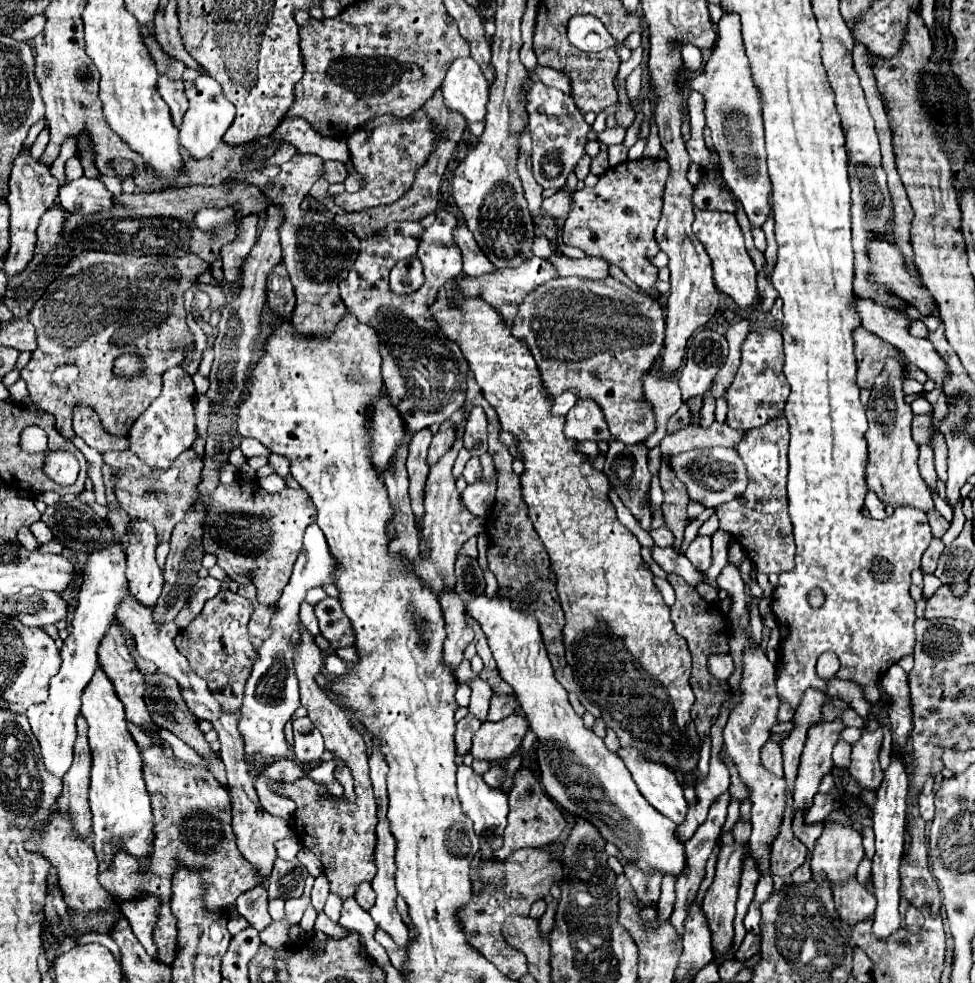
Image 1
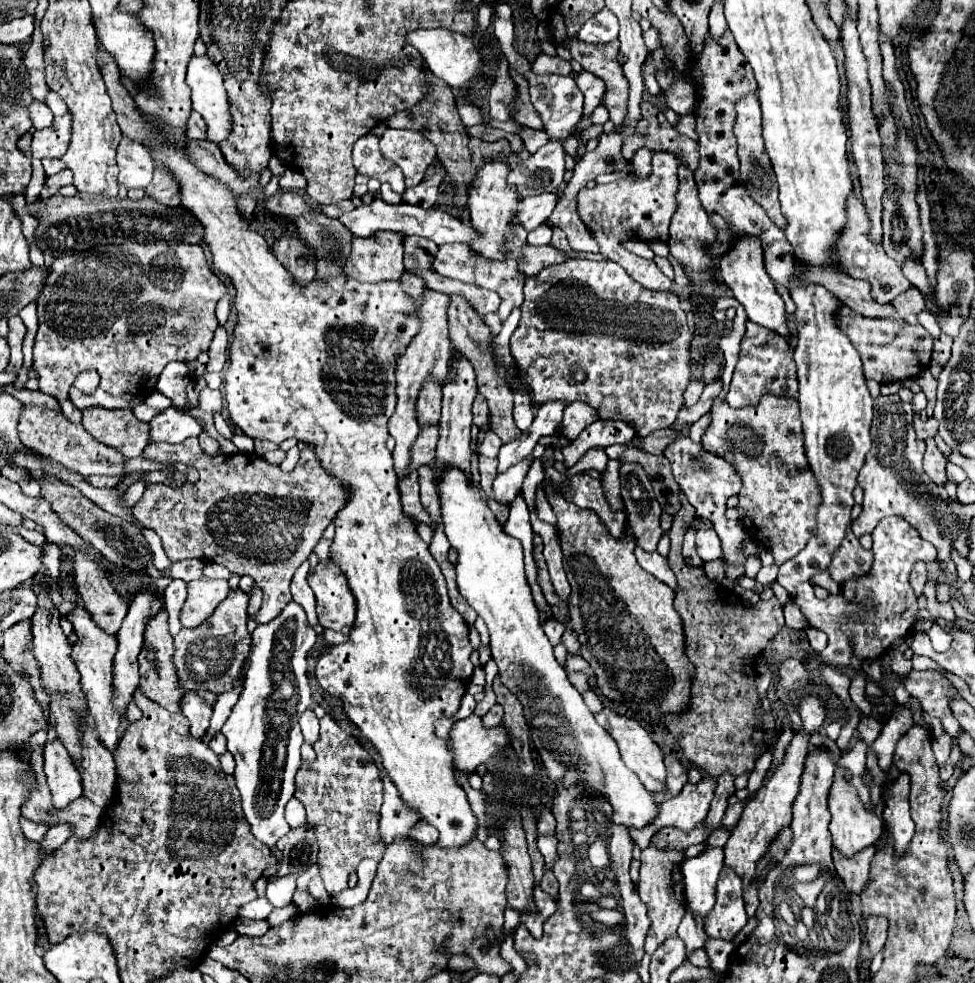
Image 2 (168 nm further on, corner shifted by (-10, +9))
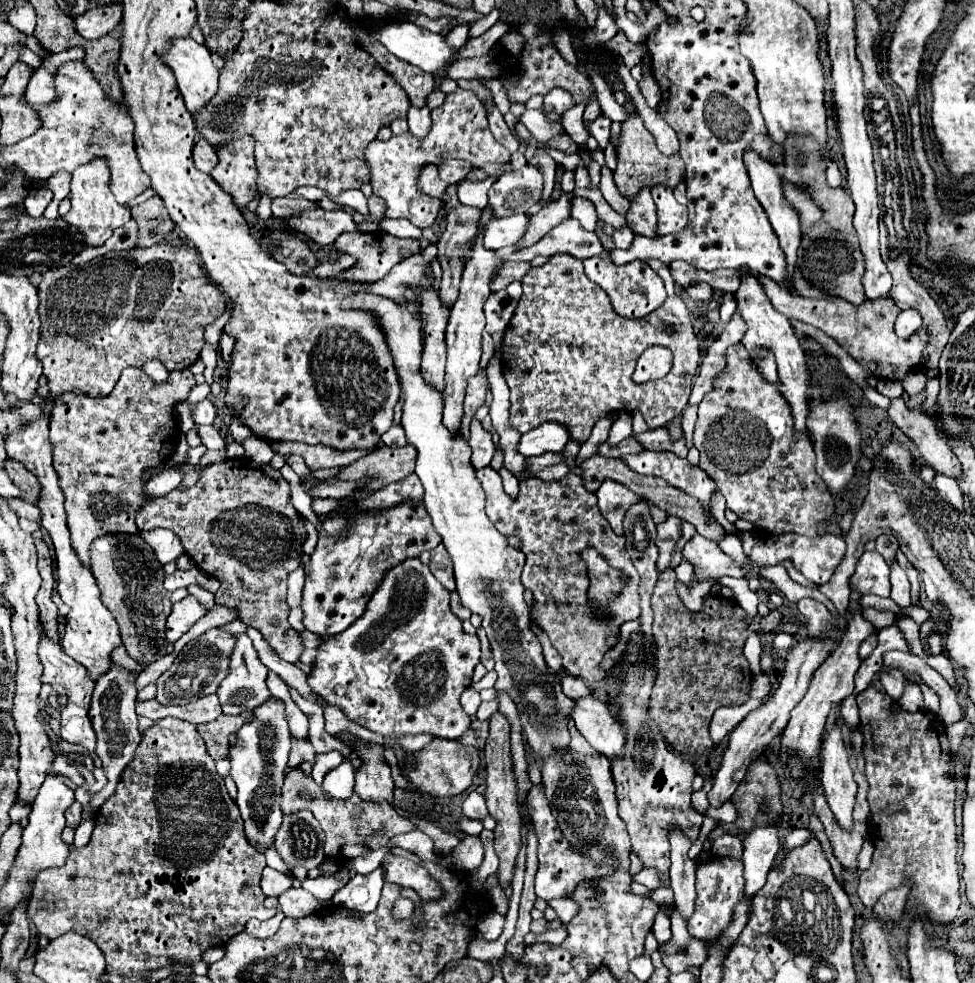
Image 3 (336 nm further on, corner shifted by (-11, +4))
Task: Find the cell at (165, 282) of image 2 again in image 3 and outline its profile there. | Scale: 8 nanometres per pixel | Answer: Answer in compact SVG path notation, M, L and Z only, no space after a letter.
M157 244L145 250L107 252L85 266L63 266L45 272L37 290L41 316L37 358L43 362L43 376L49 380L51 398L69 390L81 390L89 396L107 396L127 366L141 368L149 358L161 358L167 370L189 368L205 344L205 326L217 320L227 308L227 298L207 278L199 252L187 244Z

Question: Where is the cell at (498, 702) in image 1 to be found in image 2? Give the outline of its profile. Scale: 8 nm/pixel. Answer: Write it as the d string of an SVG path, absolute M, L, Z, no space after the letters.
M496 703L496 705L482 717L482 721L484 721L486 727L494 727L494 725L500 725L500 723L502 723L502 717L504 717L504 709Z

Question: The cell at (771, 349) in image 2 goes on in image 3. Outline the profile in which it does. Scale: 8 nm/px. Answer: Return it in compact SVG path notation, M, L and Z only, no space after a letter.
M763 350L761 352L761 360L753 360L753 364L757 366L757 370L761 372L761 376L767 380L767 382L771 382L771 384L775 384L775 382L779 382L777 380L777 366L775 366L775 358L773 358L773 354L771 352L767 352L767 350Z

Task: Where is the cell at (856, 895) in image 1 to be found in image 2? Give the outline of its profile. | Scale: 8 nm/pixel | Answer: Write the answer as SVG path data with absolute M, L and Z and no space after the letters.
M874 845L862 849L860 853L856 853L852 859L842 857L836 849L832 853L834 857L834 867L838 871L838 877L844 881L848 893L862 893L868 885L868 877L870 877L870 861L874 857Z

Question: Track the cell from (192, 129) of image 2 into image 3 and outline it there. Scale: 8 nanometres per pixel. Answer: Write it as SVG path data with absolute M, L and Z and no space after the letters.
M201 138L193 148L193 160L197 170L203 170L205 174L209 174L217 166L217 152Z

